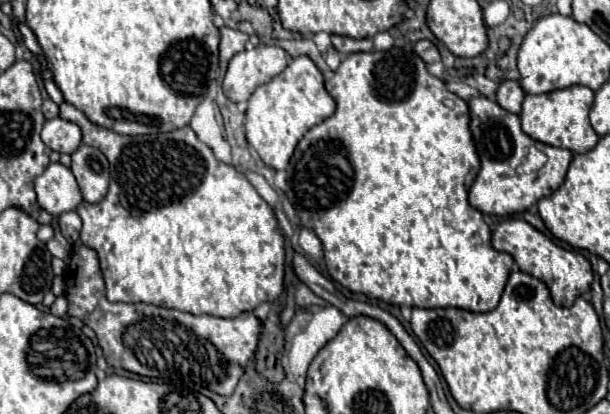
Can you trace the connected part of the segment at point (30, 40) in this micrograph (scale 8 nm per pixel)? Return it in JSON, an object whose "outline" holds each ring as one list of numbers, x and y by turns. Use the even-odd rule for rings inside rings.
{"outline":[[18,23,18,29,23,37,23,44,29,51,33,54,45,57,32,30,25,23]]}

